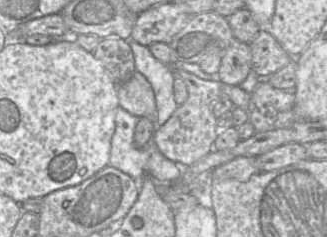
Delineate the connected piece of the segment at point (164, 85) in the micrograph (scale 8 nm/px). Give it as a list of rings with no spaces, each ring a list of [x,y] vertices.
[[[129,39],[135,60],[135,69],[152,85],[157,107],[156,127],[163,125],[177,109],[174,97],[174,68],[154,57],[148,46]]]

